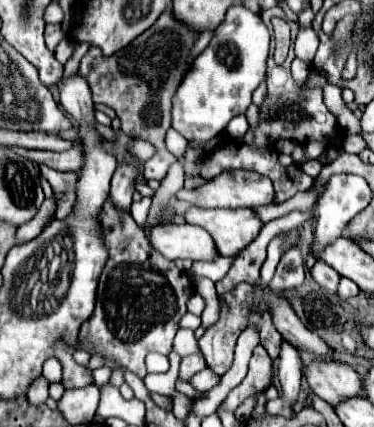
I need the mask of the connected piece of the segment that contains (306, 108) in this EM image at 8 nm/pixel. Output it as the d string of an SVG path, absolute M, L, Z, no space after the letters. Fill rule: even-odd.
M290 51L288 59L282 65L276 65L274 61L268 61L266 69L266 83L268 93L264 97L264 103L260 105L260 123L258 127L250 129L238 145L220 145L210 155L204 157L200 177L210 179L216 177L224 169L252 169L260 175L266 175L274 183L276 201L284 203L290 199L290 189L280 189L280 177L274 177L274 143L280 139L294 139L298 143L310 143L320 141L324 149L338 149L342 145L342 131L338 131L336 117L326 109L326 105L318 105L318 93L322 93L322 87L308 87L306 83L298 85L292 79L290 73L290 61L294 59L294 53Z

